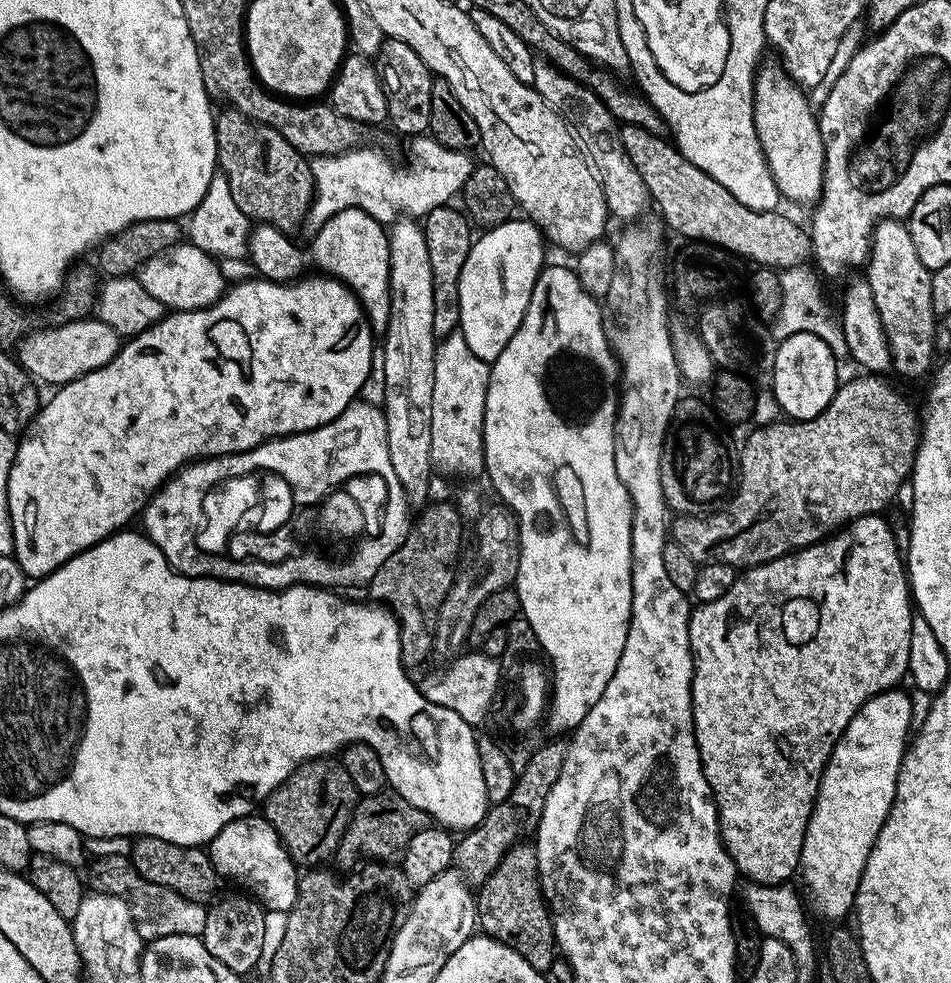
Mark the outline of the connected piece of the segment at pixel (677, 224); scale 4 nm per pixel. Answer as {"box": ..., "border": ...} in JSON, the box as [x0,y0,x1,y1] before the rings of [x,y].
{"box":[619,124,812,270],"border":[[[620,124],[619,129],[622,146],[630,154],[634,170],[642,174],[651,203],[660,211],[659,219],[678,235],[685,236],[685,241],[707,242],[744,260],[753,260],[753,265],[775,270],[803,265],[812,256],[811,235],[790,217],[783,216],[783,211],[759,212],[742,206],[722,182],[714,182],[706,170],[698,170],[694,162],[687,160],[671,139],[655,136],[633,124]]]}

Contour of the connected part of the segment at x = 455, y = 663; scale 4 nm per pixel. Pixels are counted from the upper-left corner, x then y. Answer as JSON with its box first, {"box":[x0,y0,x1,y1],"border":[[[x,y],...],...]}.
{"box":[418,650,502,725],"border":[[[470,650],[451,659],[444,670],[432,672],[419,681],[418,687],[423,696],[435,705],[445,706],[458,714],[466,723],[483,725],[489,714],[493,699],[499,693],[502,683],[501,663],[493,656],[480,650]]]}

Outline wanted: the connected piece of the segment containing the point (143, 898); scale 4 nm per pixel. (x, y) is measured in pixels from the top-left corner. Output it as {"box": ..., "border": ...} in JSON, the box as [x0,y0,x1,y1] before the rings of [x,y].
{"box":[95,855,208,942],"border":[[[127,855],[106,857],[96,868],[95,887],[99,891],[109,892],[112,896],[122,898],[126,902],[126,906],[130,906],[134,926],[145,942],[174,934],[200,936],[206,926],[208,908],[204,904],[194,902],[190,898],[162,886],[157,880],[149,880],[132,865],[132,861]]]}

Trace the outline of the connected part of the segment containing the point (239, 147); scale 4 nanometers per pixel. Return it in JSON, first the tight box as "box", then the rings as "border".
{"box":[215,106,314,234],"border":[[[227,106],[221,107],[215,113],[216,126],[216,163],[219,171],[224,172],[229,182],[230,192],[234,202],[238,204],[242,214],[256,224],[269,224],[285,234],[295,233],[295,228],[305,223],[308,219],[308,208],[312,204],[314,182],[312,181],[312,166],[309,157],[300,152],[278,130],[265,124],[254,122],[244,114]]]}

